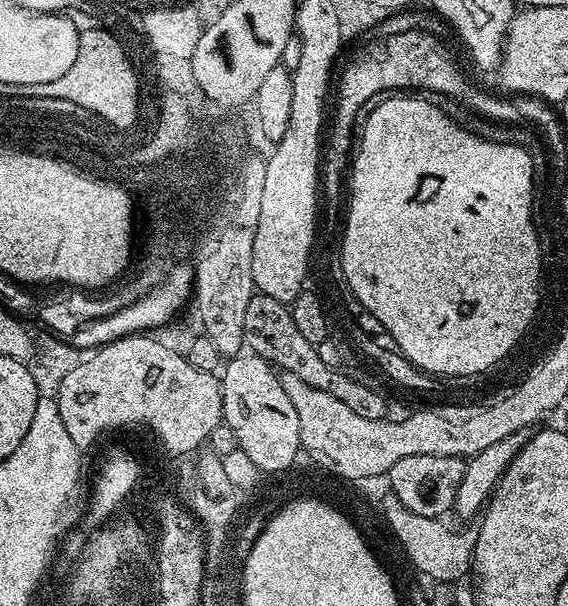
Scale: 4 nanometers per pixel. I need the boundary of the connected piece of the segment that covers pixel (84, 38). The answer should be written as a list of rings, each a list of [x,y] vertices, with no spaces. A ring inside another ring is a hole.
[[[78,32],[77,38],[79,51],[75,51],[75,63],[71,63],[70,69],[59,75],[59,79],[53,79],[52,85],[39,83],[36,88],[23,88],[22,93],[52,94],[63,99],[69,98],[72,102],[88,105],[88,110],[97,110],[109,121],[117,122],[117,125],[129,125],[134,114],[133,75],[129,73],[129,66],[125,64],[117,43],[112,37],[106,37],[105,33]]]

